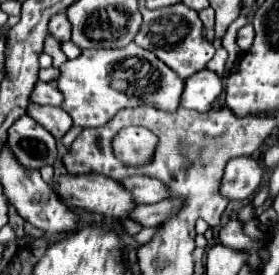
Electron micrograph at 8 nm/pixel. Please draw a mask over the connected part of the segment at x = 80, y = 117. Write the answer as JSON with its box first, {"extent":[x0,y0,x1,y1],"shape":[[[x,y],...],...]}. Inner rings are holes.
{"extent":[57,43,185,127],"shape":[[[129,43],[121,49],[83,49],[77,59],[65,61],[61,67],[61,77],[57,79],[57,89],[63,93],[61,109],[65,109],[75,127],[101,127],[119,109],[137,107],[141,103],[173,111],[179,107],[181,89],[185,81],[177,77],[163,61],[159,61],[147,49]]]}

